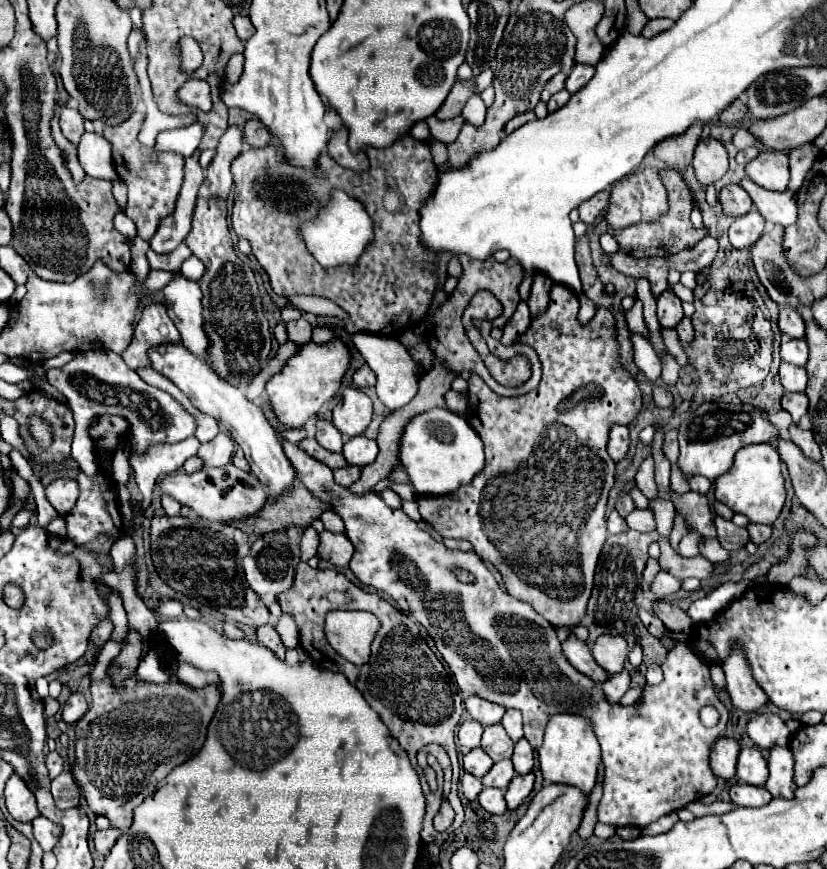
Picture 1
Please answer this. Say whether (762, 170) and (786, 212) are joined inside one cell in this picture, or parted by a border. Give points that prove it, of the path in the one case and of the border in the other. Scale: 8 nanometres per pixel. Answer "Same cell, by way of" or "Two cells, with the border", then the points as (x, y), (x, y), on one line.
Two cells, with the border (744, 178), (750, 179), (758, 184), (758, 186), (768, 190), (785, 192), (787, 189)

